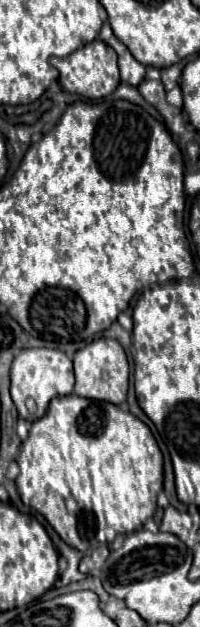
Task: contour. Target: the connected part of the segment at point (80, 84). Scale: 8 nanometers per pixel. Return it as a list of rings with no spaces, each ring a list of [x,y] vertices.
[[[100,38],[82,46],[82,48],[78,48],[70,56],[66,56],[64,60],[56,62],[56,68],[60,70],[58,82],[62,84],[62,88],[66,92],[80,94],[80,96],[86,96],[86,98],[92,98],[92,100],[108,96],[120,84],[120,70],[118,70],[116,50],[108,48],[108,44],[104,44]]]

